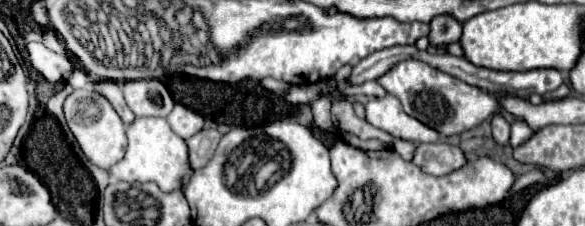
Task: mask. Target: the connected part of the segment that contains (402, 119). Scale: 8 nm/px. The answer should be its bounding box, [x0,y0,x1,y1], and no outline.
[365,96,441,144]

